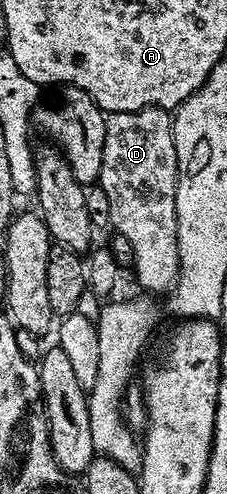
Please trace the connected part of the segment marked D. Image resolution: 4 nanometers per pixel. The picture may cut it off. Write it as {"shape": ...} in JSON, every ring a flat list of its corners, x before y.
{"shape":[[147,107,137,111,114,111,105,118,104,128,106,137,104,138,104,148,102,149,102,169,98,180,99,187,106,193,106,198,110,203,110,227,113,232,130,241,134,245,134,261,132,267,136,271,136,279,145,287,148,293,167,293,171,291,173,283,176,282,177,275,180,274,180,262,178,261,178,213,176,212,176,178,178,177,178,157,174,149,174,129,172,128,171,110,162,107]]}

